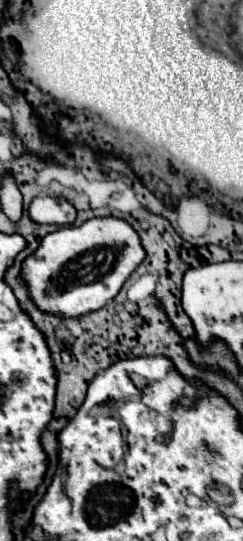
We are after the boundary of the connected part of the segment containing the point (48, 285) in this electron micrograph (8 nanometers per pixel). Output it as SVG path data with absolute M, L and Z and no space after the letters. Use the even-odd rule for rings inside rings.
M91 218L81 226L63 226L41 240L39 250L25 260L25 284L43 312L83 316L111 302L133 270L145 260L139 234L121 218Z

